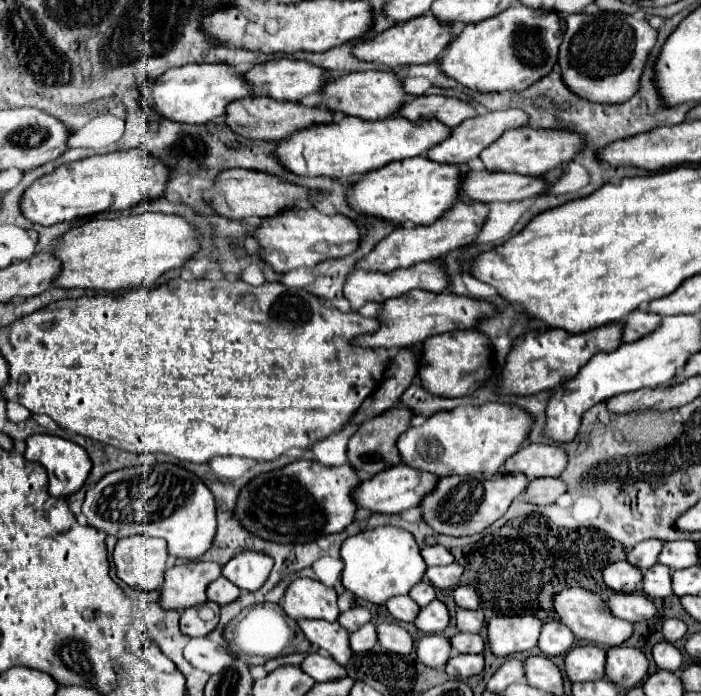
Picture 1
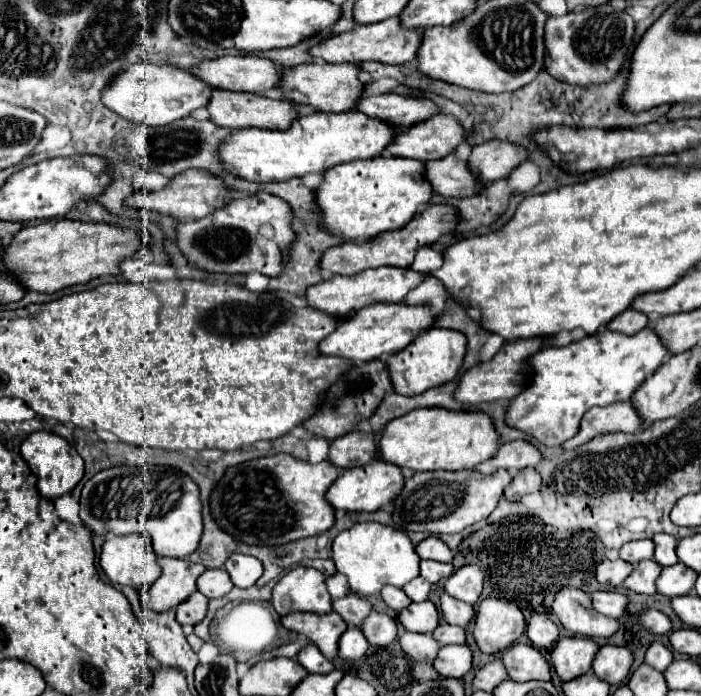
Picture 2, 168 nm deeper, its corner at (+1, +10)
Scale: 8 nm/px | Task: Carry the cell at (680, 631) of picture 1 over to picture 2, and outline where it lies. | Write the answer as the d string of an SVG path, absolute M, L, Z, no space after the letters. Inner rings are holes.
M647 610L645 614L639 616L639 622L653 634L669 634L671 626L673 626L669 616L659 610Z

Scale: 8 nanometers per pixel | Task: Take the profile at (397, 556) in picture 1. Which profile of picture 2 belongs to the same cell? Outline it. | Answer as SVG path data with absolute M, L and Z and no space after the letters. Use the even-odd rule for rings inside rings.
M361 522L349 530L343 530L333 540L333 562L337 566L337 572L347 578L353 592L369 596L379 594L385 584L403 588L405 582L417 578L421 558L417 556L407 532L379 522Z

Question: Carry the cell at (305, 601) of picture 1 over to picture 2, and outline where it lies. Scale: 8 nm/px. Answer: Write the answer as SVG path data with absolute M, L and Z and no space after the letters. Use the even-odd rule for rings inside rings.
M297 566L287 572L273 588L271 604L279 616L291 612L327 614L333 610L331 594L325 584L325 574L315 568Z

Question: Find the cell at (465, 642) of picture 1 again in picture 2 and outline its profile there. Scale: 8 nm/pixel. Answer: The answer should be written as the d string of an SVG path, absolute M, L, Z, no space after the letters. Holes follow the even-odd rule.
M439 624L433 630L435 640L439 640L441 646L445 644L465 644L465 628L451 626L451 624Z

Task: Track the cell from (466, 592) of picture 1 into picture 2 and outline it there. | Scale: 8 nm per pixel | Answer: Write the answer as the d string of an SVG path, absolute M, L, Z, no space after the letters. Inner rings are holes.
M463 566L453 572L453 576L445 582L445 592L457 600L467 604L475 604L479 600L483 588L483 572L479 566Z

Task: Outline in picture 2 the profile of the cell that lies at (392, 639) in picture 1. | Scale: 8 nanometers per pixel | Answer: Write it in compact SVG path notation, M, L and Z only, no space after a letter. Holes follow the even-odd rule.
M371 612L361 624L361 630L373 646L387 646L397 638L397 622L391 616L379 612Z

